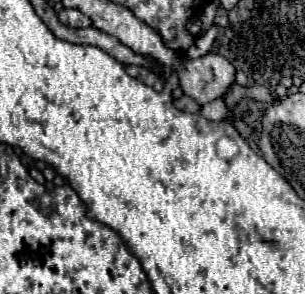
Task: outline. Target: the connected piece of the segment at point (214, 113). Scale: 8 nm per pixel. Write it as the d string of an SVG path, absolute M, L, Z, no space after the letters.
M221 99L209 101L201 107L201 115L205 115L205 119L209 119L209 121L223 121L227 117L227 113L229 113L229 109Z

